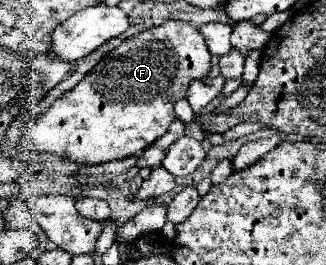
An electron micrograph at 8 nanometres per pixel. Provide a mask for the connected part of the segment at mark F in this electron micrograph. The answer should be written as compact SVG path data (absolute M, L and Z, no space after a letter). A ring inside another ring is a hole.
M165 23L143 31L131 39L125 39L113 53L109 53L85 79L57 99L51 109L41 115L33 125L23 129L23 153L51 153L61 159L71 159L77 163L109 163L125 157L133 157L145 151L155 139L165 135L167 127L175 121L173 105L187 97L189 83L195 79L205 79L211 71L211 53L207 51L205 39L197 27L189 23Z

